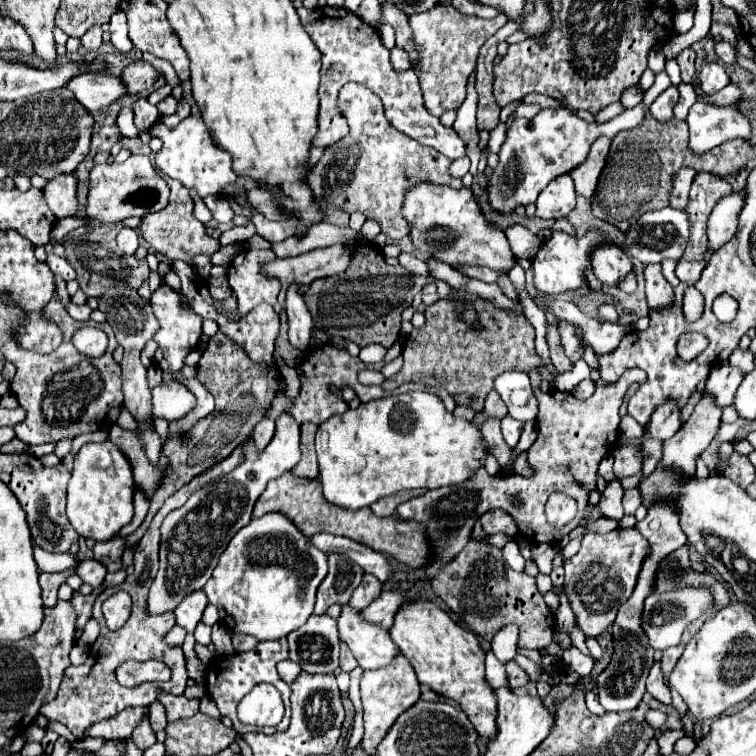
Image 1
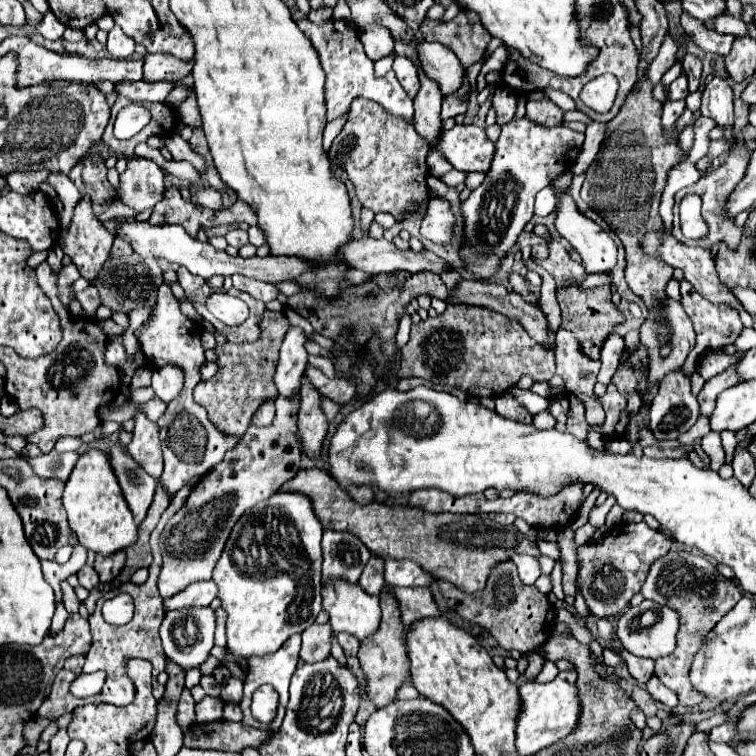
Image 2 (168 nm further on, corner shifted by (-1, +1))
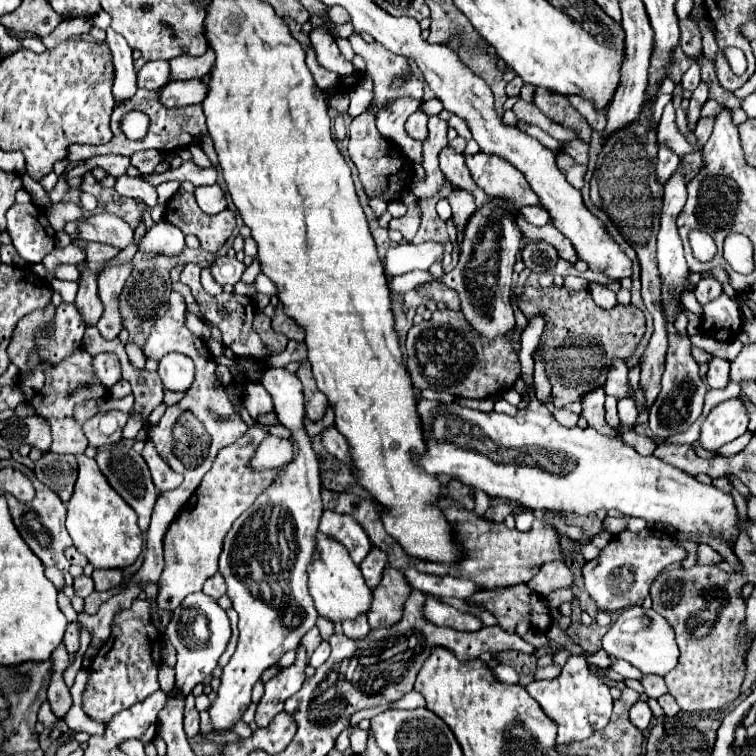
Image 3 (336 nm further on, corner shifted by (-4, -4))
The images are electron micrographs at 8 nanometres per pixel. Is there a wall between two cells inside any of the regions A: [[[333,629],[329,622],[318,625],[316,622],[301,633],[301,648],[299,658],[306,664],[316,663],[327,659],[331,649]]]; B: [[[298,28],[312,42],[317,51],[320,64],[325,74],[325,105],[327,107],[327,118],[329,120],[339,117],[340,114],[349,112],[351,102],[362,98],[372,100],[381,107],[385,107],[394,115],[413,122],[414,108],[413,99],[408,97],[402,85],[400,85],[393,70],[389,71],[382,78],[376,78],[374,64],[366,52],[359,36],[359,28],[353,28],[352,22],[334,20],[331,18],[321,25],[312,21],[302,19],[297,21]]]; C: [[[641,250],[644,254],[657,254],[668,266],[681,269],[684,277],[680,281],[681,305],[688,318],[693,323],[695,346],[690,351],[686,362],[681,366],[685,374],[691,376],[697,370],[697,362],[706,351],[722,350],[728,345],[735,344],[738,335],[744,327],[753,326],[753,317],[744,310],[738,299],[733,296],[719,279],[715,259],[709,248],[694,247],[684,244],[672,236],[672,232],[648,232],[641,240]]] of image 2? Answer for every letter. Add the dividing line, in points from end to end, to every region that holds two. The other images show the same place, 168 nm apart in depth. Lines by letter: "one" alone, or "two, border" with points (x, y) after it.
A: one
B: one
C: two, border (683, 278), (708, 300), (730, 305), (740, 315), (740, 320), (745, 326)

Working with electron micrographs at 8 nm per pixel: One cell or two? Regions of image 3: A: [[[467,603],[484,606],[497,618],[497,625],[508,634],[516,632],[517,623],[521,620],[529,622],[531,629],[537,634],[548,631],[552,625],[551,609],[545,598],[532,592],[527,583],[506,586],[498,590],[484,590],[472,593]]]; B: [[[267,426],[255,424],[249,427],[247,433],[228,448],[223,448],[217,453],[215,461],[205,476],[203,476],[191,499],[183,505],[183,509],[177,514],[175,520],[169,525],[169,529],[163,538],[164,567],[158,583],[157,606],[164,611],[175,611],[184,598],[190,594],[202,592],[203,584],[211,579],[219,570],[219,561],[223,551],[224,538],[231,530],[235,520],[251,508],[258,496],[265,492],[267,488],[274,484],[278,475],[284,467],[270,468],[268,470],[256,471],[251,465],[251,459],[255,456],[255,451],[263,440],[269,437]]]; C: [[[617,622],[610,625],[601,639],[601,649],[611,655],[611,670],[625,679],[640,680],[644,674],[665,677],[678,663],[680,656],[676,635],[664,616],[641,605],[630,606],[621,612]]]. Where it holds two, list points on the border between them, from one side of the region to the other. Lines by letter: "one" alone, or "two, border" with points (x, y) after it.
A: one
B: one
C: two, border (612, 659), (626, 659), (643, 674)

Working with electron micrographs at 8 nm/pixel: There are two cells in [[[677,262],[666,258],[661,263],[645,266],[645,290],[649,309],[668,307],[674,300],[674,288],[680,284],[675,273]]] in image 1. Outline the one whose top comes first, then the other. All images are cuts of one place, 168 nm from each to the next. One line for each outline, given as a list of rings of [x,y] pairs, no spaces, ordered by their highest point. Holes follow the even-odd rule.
[[[665,259],[661,261],[661,270],[663,272],[663,276],[667,279],[667,281],[671,284],[672,288],[676,288],[680,281],[675,273],[675,268],[677,266],[677,262],[675,259]]]
[[[650,264],[644,268],[645,290],[649,309],[658,310],[668,307],[674,300],[674,288],[661,270],[661,264]]]

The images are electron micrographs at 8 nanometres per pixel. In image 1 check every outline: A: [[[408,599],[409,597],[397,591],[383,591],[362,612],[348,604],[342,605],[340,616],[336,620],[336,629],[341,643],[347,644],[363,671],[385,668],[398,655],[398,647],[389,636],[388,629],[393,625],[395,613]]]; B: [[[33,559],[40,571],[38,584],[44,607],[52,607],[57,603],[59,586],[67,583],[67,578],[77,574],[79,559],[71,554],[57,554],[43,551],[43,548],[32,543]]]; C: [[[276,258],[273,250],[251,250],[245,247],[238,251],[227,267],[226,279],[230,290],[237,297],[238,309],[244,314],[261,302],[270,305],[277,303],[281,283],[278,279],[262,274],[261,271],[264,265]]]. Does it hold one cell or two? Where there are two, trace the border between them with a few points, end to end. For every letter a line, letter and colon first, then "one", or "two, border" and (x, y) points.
A: two, border (361, 612), (361, 616), (365, 620), (387, 629)
B: two, border (76, 565), (58, 572), (40, 572)
C: one

